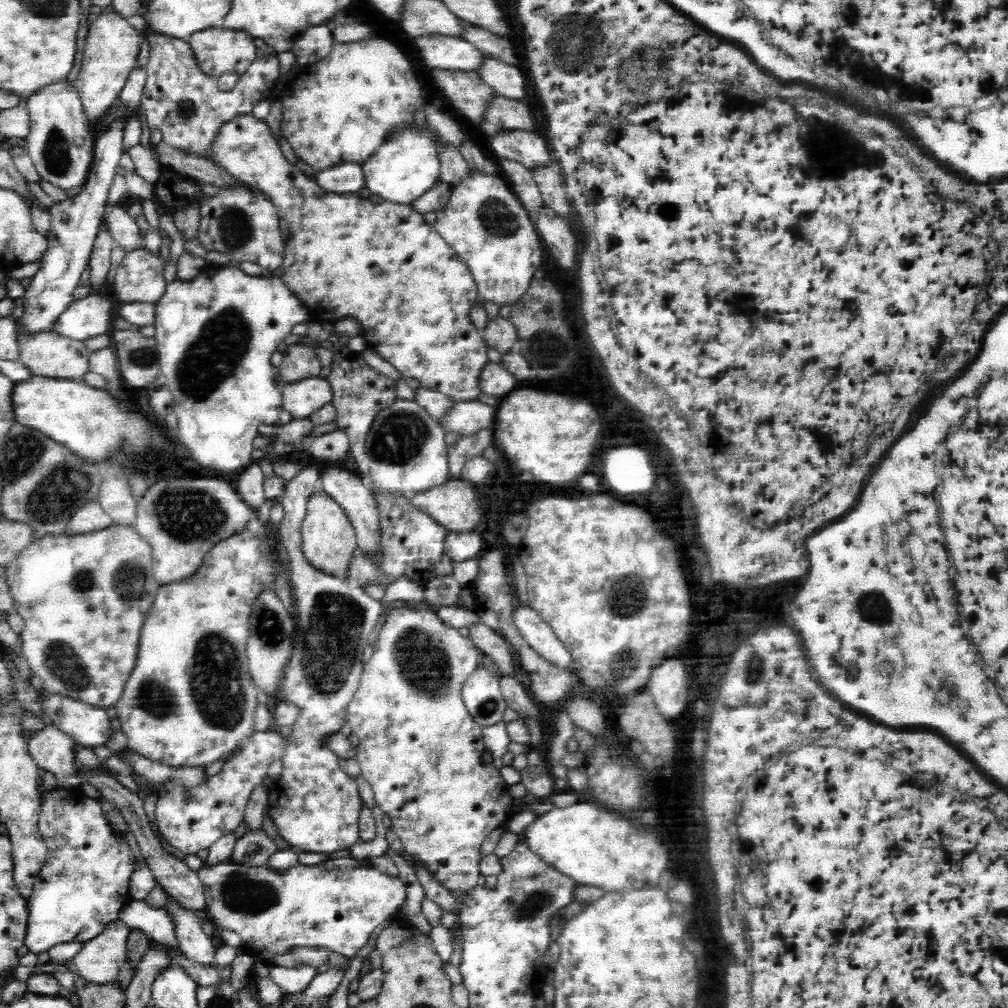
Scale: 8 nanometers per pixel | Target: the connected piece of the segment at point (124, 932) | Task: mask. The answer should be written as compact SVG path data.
M120 919L108 924L103 932L93 940L83 944L82 950L65 966L76 976L84 977L84 980L92 984L112 984L118 978L120 967L127 962L128 952L126 944L130 928L126 927Z

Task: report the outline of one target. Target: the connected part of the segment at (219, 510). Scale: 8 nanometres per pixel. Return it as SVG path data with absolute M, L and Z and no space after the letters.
M168 478L150 486L137 500L132 527L151 545L155 580L162 586L190 578L203 563L204 555L221 540L251 527L256 510L246 504L232 484L216 478Z

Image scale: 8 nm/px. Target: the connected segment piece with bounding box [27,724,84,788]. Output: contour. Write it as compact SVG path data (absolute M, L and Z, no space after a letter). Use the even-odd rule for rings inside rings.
M50 724L28 738L27 751L38 768L56 776L58 787L77 788L84 783L76 775L75 742L55 725Z

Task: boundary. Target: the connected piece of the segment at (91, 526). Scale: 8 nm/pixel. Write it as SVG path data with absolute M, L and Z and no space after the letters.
M88 500L86 504L82 504L80 509L76 510L76 513L72 514L66 528L66 534L84 534L92 532L92 530L109 528L113 524L112 518L104 513L97 500Z

